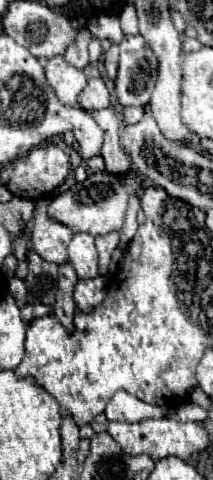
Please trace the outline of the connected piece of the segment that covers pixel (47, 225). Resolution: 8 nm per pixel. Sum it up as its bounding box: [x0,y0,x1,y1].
[31,202,73,264]

